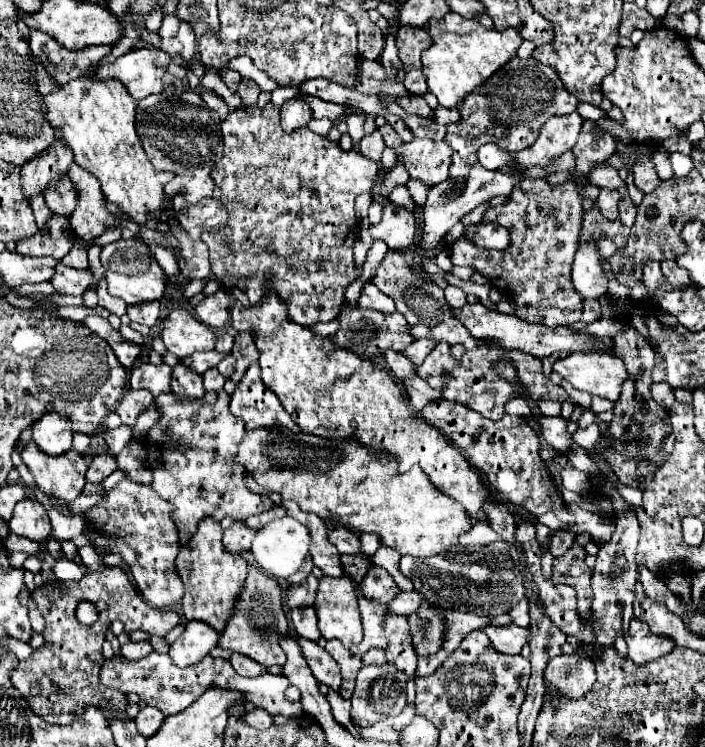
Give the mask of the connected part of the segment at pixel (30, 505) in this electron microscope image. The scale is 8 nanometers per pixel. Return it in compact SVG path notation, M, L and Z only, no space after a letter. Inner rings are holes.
M24 498L22 502L18 502L8 526L10 526L10 532L30 538L34 542L46 542L52 536L48 512L34 498Z

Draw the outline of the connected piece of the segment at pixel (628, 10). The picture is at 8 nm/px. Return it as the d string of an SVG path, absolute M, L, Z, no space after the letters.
M626 2L624 4L624 12L622 12L622 22L620 22L620 36L630 38L630 34L634 30L652 30L658 22L646 12L646 8L638 8L634 2Z

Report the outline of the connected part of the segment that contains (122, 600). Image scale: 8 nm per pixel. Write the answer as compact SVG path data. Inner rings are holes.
M122 566L104 568L102 572L88 572L80 582L74 582L74 580L46 582L32 592L32 600L46 620L46 628L42 630L44 646L34 650L26 662L20 662L10 672L10 678L12 678L12 684L16 686L16 690L22 694L22 698L28 702L28 706L32 708L32 712L36 716L40 716L42 720L46 720L50 724L60 724L60 726L74 722L74 718L78 718L86 706L96 706L96 708L120 712L120 714L126 712L124 710L124 694L100 684L100 670L104 664L102 644L104 644L104 638L106 638L106 632L108 632L112 620L120 620L124 624L126 634L132 634L134 630L144 630L152 636L166 636L174 626L180 624L180 616L174 610L158 610L158 608L152 608L150 604L146 604L142 594L138 594L138 590L134 590L134 586L132 586L132 582L130 582L130 578ZM80 600L90 600L98 606L100 620L94 626L82 626L74 618L74 610L76 610Z

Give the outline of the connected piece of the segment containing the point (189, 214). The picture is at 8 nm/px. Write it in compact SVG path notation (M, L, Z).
M174 196L174 212L176 212L176 220L180 220L180 226L194 240L198 240L206 230L224 228L228 222L228 214L222 202L214 198L204 198L192 206L186 204L180 196Z

